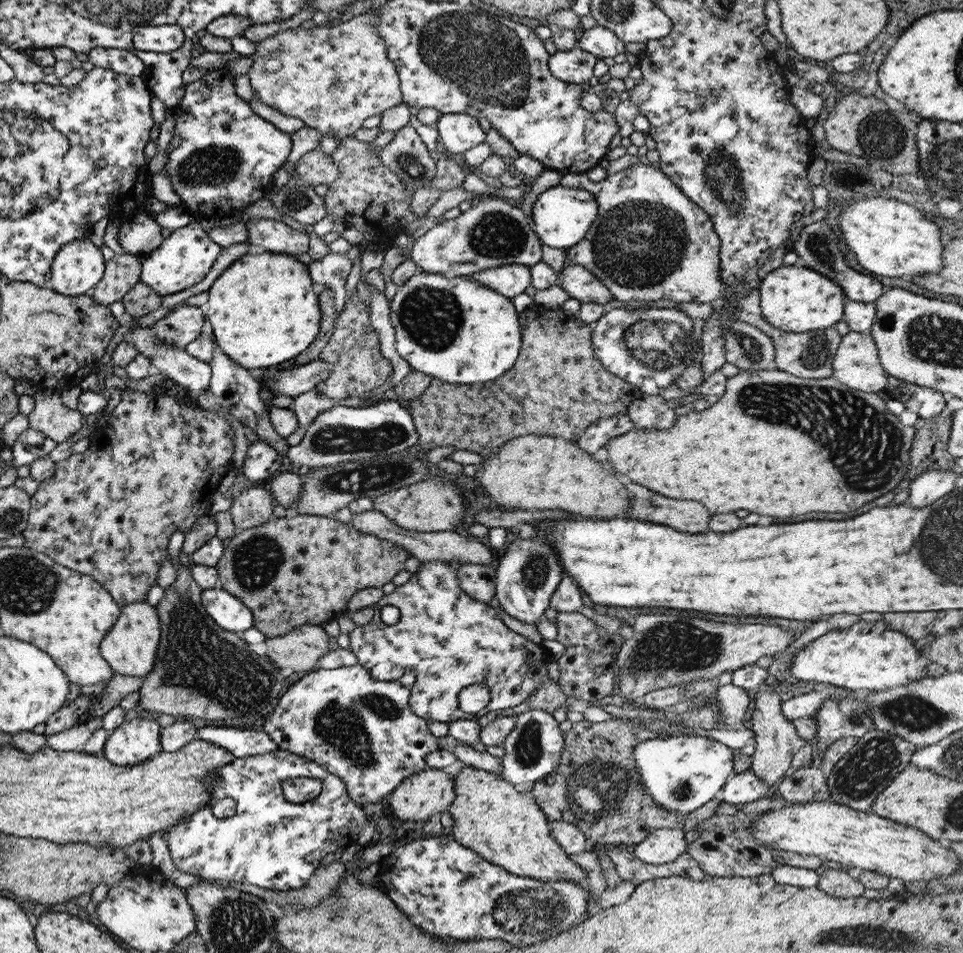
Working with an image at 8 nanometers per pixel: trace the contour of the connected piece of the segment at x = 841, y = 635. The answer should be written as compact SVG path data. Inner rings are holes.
M881 619L873 623L860 620L846 630L830 631L809 642L799 649L796 655L791 656L789 668L795 678L805 680L805 682L813 682L813 684L827 682L827 684L833 684L833 686L845 688L848 691L879 692L903 686L927 676L925 666L931 663L928 662L924 651L918 651L913 644L914 642L907 636L887 629L885 622Z

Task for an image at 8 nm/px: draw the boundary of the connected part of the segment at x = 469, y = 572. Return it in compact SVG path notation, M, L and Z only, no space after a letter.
M462 564L456 572L460 589L471 598L488 604L494 597L496 567Z

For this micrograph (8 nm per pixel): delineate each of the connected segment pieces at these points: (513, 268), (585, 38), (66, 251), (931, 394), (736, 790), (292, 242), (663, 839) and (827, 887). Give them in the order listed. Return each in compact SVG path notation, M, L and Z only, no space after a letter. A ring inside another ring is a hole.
M509 264L465 276L505 298L515 298L530 285L529 267Z
M599 25L583 30L577 46L598 59L611 58L624 52L624 43L610 30Z
M87 236L73 239L59 247L51 262L49 288L63 296L88 294L103 272L101 251Z
M887 375L887 382L883 388L888 398L899 400L904 408L921 418L931 418L940 414L946 401L937 390L909 384L895 377Z
M747 770L732 774L719 790L718 796L723 802L742 805L769 794L768 786L753 772Z
M253 219L244 222L249 242L254 250L270 253L305 254L308 252L308 235L274 219Z
M656 828L633 845L633 856L645 864L667 864L686 852L681 828Z
M826 869L818 875L819 890L833 898L861 897L864 887L857 880L849 877L848 873L841 869Z

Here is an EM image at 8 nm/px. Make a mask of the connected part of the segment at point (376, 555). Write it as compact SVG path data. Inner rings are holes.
M291 514L285 517L273 517L267 522L255 526L253 528L247 528L245 530L238 530L231 538L224 543L224 551L221 558L217 561L214 566L217 573L217 585L225 592L230 593L237 600L240 600L243 606L251 610L253 618L253 628L255 631L261 632L266 638L274 638L291 630L295 627L302 626L303 624L322 626L324 623L331 621L336 618L337 615L341 614L346 610L346 603L349 597L361 590L362 588L381 588L386 582L391 582L394 574L397 574L401 569L404 568L404 560L407 557L411 557L400 544L388 543L387 540L377 538L372 534L365 534L365 532L359 532L348 524L341 524L332 517L317 516L317 515L297 515Z

